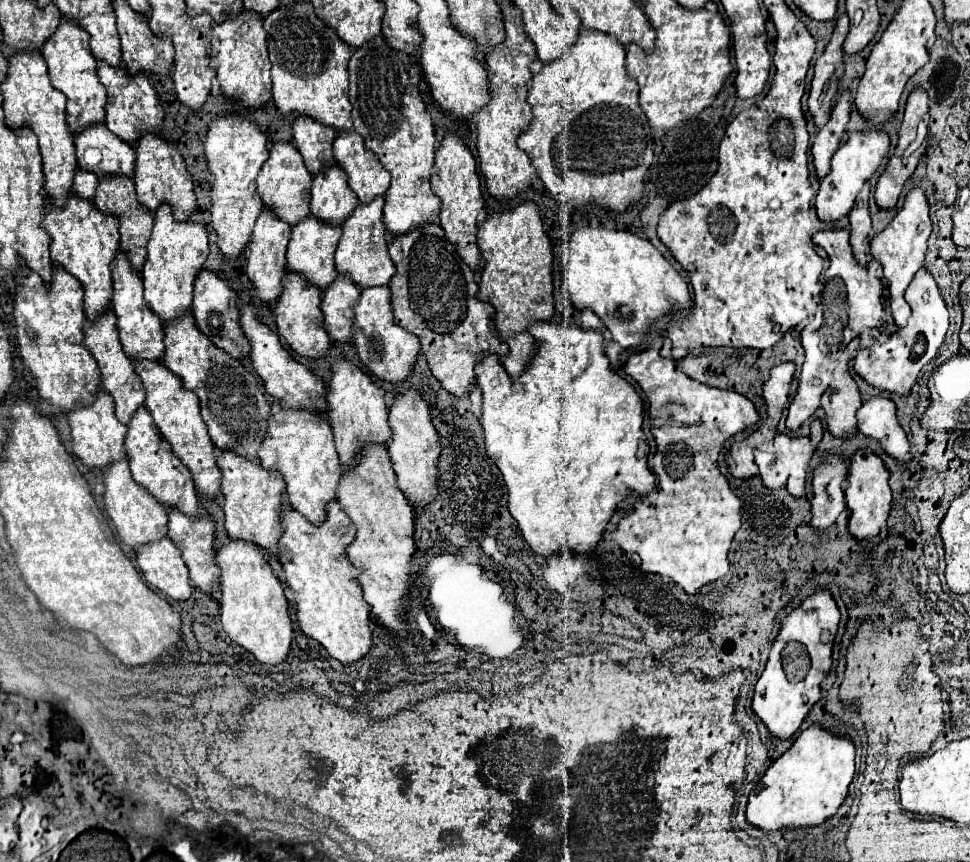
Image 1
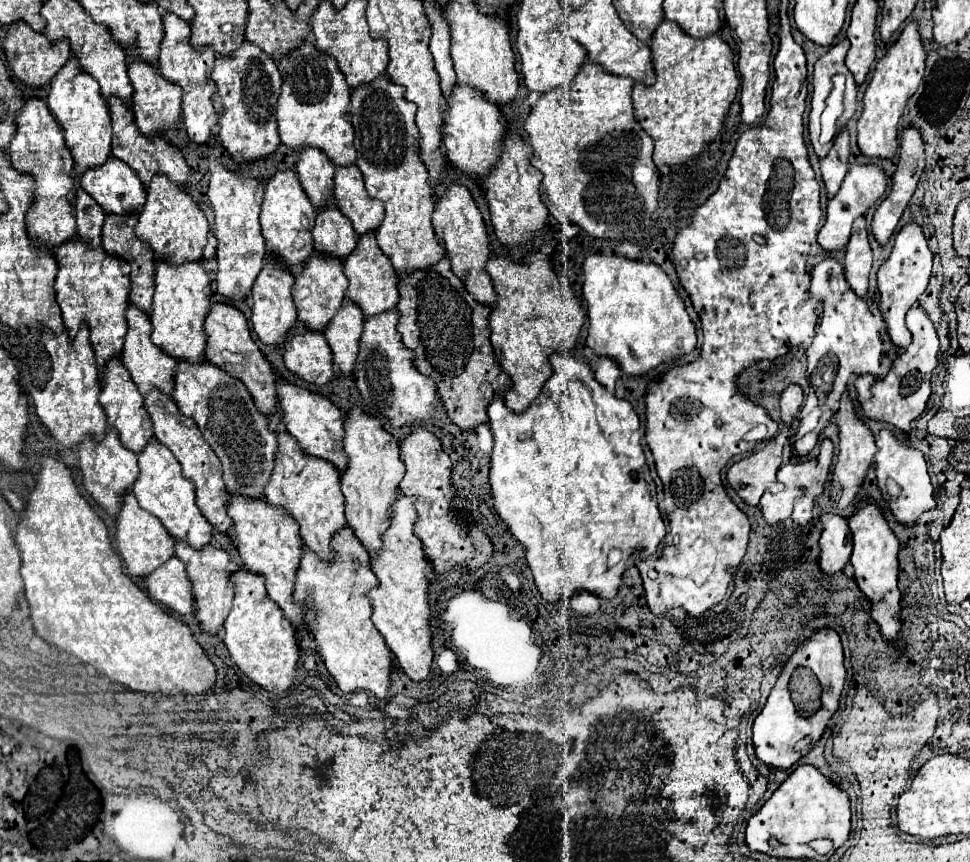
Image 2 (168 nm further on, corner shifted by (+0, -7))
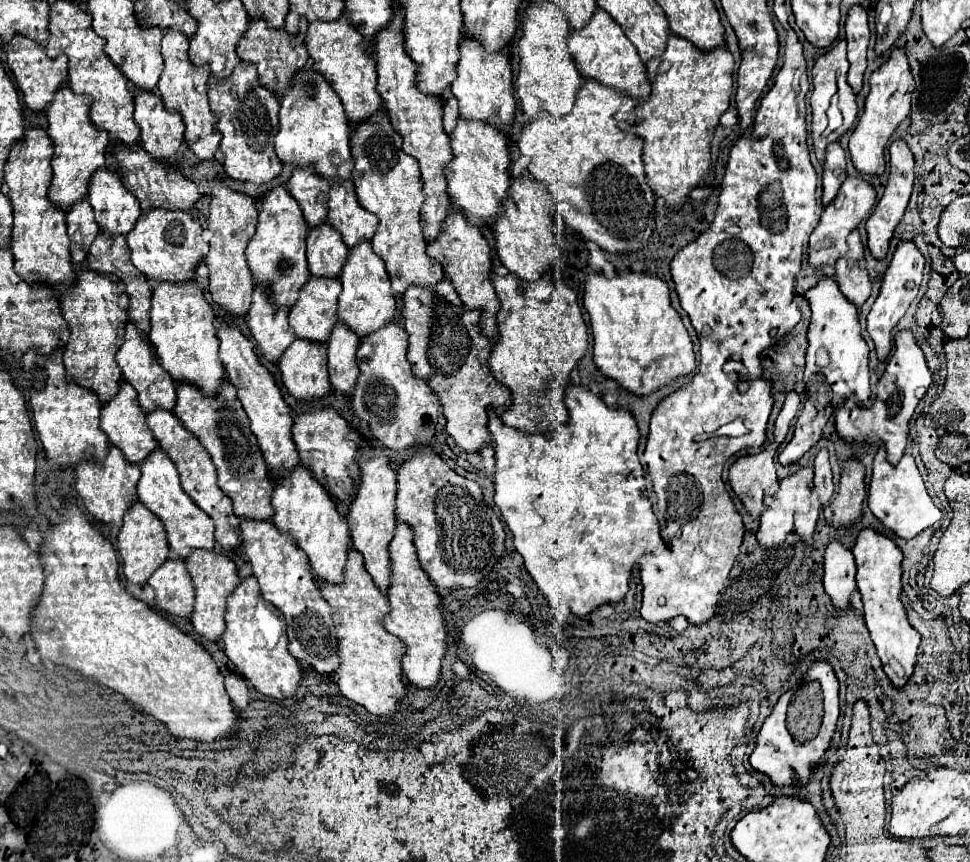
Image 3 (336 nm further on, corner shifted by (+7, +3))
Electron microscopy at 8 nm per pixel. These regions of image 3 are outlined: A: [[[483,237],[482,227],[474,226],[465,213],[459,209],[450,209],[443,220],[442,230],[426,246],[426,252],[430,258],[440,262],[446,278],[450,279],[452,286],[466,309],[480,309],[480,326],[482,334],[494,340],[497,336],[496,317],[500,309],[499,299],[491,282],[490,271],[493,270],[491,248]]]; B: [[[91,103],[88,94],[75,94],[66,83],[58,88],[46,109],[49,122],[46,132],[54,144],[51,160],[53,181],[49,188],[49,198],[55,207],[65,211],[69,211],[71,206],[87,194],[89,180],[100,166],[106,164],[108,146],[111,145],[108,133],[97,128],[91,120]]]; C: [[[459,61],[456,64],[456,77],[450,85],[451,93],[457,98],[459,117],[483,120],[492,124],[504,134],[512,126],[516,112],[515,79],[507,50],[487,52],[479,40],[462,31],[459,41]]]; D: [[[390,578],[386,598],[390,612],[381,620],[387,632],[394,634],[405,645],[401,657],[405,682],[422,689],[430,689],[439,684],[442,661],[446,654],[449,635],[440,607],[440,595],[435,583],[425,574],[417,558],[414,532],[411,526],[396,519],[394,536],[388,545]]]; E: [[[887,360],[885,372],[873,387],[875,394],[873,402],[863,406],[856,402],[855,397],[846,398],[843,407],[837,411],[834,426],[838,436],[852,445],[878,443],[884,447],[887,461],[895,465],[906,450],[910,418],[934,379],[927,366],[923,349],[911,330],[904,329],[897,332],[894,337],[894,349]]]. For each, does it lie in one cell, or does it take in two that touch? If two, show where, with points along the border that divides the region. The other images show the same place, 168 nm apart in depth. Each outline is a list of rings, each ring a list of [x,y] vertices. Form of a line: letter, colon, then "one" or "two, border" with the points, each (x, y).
A: one
B: one
C: one
D: one
E: one

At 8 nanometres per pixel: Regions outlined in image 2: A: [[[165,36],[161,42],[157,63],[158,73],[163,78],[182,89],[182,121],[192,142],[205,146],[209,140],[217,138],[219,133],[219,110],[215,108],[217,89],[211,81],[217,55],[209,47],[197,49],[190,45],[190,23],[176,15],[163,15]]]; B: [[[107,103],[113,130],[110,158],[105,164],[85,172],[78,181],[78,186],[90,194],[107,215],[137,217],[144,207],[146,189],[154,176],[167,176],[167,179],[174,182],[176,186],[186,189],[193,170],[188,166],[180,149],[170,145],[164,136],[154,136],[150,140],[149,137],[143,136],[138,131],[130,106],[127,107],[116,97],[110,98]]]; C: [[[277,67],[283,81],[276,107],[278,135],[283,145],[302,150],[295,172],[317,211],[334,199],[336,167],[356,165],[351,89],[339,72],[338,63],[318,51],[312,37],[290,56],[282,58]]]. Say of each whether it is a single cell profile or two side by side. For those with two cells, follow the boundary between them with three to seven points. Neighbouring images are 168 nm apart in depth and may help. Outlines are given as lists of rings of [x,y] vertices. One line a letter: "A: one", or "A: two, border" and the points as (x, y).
A: one
B: two, border (111, 155), (124, 162), (146, 187)
C: two, border (302, 150), (305, 147), (316, 147), (335, 167)

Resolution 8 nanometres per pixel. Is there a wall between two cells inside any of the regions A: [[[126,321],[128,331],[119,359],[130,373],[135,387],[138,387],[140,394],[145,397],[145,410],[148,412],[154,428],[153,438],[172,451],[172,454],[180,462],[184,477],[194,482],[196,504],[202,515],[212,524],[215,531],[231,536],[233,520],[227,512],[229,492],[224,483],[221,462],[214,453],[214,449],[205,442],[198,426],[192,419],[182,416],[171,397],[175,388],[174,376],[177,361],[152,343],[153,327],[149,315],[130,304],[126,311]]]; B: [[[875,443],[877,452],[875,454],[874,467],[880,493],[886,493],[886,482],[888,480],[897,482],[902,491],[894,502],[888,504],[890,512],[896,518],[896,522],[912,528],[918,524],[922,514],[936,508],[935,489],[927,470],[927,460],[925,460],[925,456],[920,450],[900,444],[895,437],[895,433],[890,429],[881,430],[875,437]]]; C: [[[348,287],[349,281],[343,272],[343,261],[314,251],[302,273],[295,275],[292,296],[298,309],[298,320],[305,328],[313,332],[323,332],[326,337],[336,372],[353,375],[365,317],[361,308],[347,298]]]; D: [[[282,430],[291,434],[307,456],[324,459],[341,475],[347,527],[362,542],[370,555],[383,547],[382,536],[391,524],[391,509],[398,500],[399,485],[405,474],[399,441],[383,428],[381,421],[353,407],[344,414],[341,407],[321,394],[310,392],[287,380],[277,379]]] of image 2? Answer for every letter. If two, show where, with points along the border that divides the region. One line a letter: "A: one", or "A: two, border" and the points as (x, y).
A: two, border (145, 397), (153, 388), (170, 397)
B: one
C: two, border (346, 296), (335, 314), (323, 331)
D: two, border (346, 414), (344, 417), (342, 441), (346, 457), (346, 467), (342, 475)

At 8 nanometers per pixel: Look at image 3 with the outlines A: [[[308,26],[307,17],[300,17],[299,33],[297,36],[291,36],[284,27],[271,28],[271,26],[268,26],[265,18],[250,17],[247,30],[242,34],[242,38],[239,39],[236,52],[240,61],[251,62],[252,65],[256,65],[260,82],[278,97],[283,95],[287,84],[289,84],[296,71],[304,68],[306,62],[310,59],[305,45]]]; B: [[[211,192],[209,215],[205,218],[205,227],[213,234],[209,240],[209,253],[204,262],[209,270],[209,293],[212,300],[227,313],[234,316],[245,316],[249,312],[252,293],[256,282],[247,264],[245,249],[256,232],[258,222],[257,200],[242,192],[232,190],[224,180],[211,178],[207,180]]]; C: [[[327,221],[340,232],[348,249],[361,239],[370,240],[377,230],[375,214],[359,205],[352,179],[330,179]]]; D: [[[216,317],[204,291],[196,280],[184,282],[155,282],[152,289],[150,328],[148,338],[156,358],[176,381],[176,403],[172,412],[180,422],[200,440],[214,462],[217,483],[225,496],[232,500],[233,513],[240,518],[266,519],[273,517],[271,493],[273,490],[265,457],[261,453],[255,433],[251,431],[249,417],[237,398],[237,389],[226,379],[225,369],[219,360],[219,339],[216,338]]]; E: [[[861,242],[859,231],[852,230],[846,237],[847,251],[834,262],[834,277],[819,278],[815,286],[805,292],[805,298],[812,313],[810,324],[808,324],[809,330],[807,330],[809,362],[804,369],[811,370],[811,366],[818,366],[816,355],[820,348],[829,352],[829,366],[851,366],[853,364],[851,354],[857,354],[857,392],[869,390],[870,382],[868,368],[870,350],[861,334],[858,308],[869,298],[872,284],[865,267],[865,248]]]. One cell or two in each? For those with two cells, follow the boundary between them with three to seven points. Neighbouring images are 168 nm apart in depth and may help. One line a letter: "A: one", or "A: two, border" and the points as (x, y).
A: one
B: one
C: one
D: two, border (225, 379), (220, 382), (218, 389), (209, 395), (189, 381), (179, 381), (176, 383)
E: two, border (834, 277), (833, 280), (840, 292), (858, 307)

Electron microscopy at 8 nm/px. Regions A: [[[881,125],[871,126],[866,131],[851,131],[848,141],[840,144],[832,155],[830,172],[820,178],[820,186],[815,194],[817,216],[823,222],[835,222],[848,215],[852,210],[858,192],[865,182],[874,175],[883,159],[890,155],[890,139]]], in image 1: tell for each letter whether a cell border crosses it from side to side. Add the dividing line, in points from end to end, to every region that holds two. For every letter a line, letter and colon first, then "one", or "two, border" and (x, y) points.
A: one

